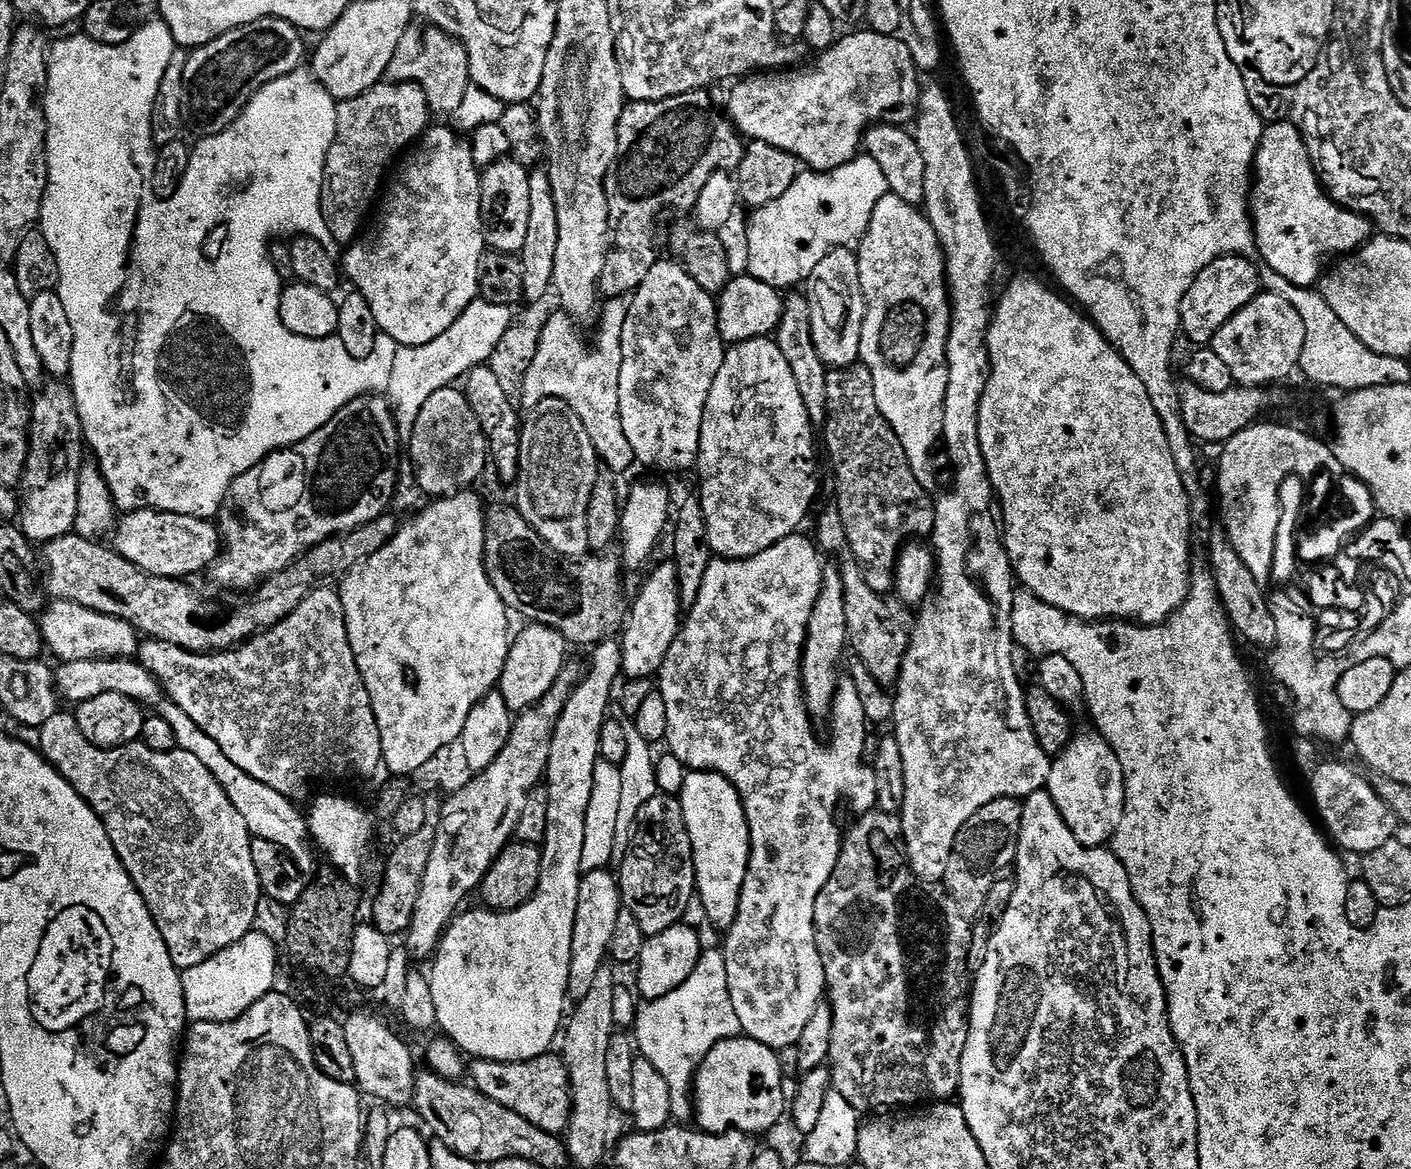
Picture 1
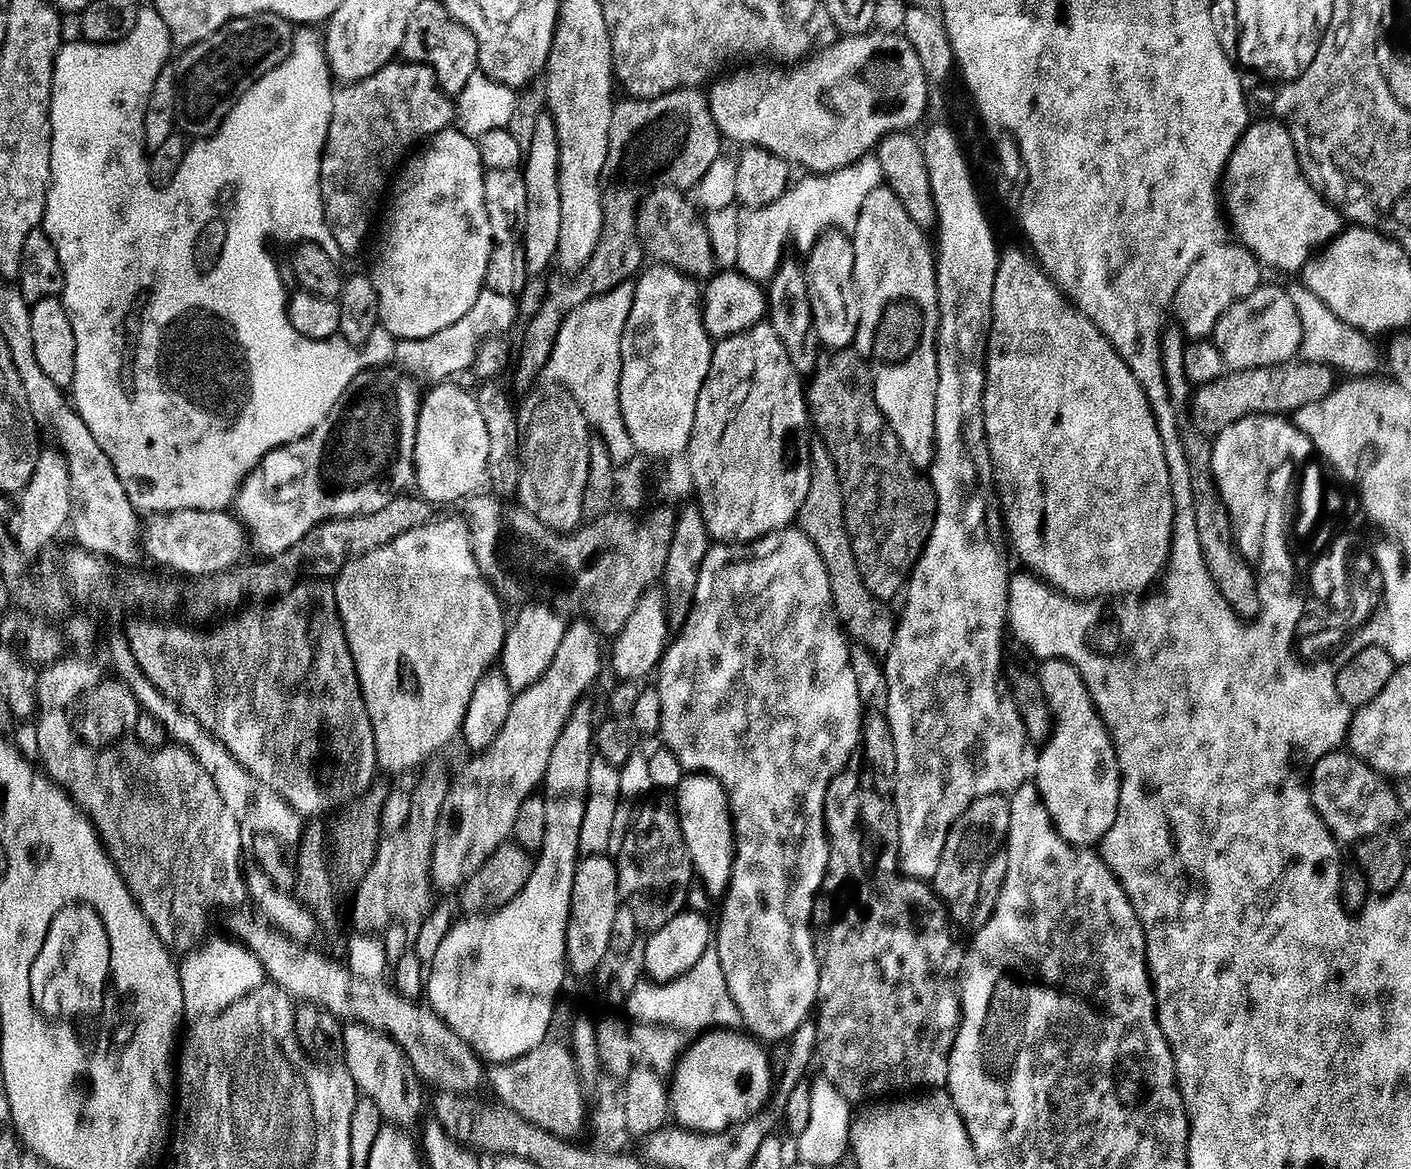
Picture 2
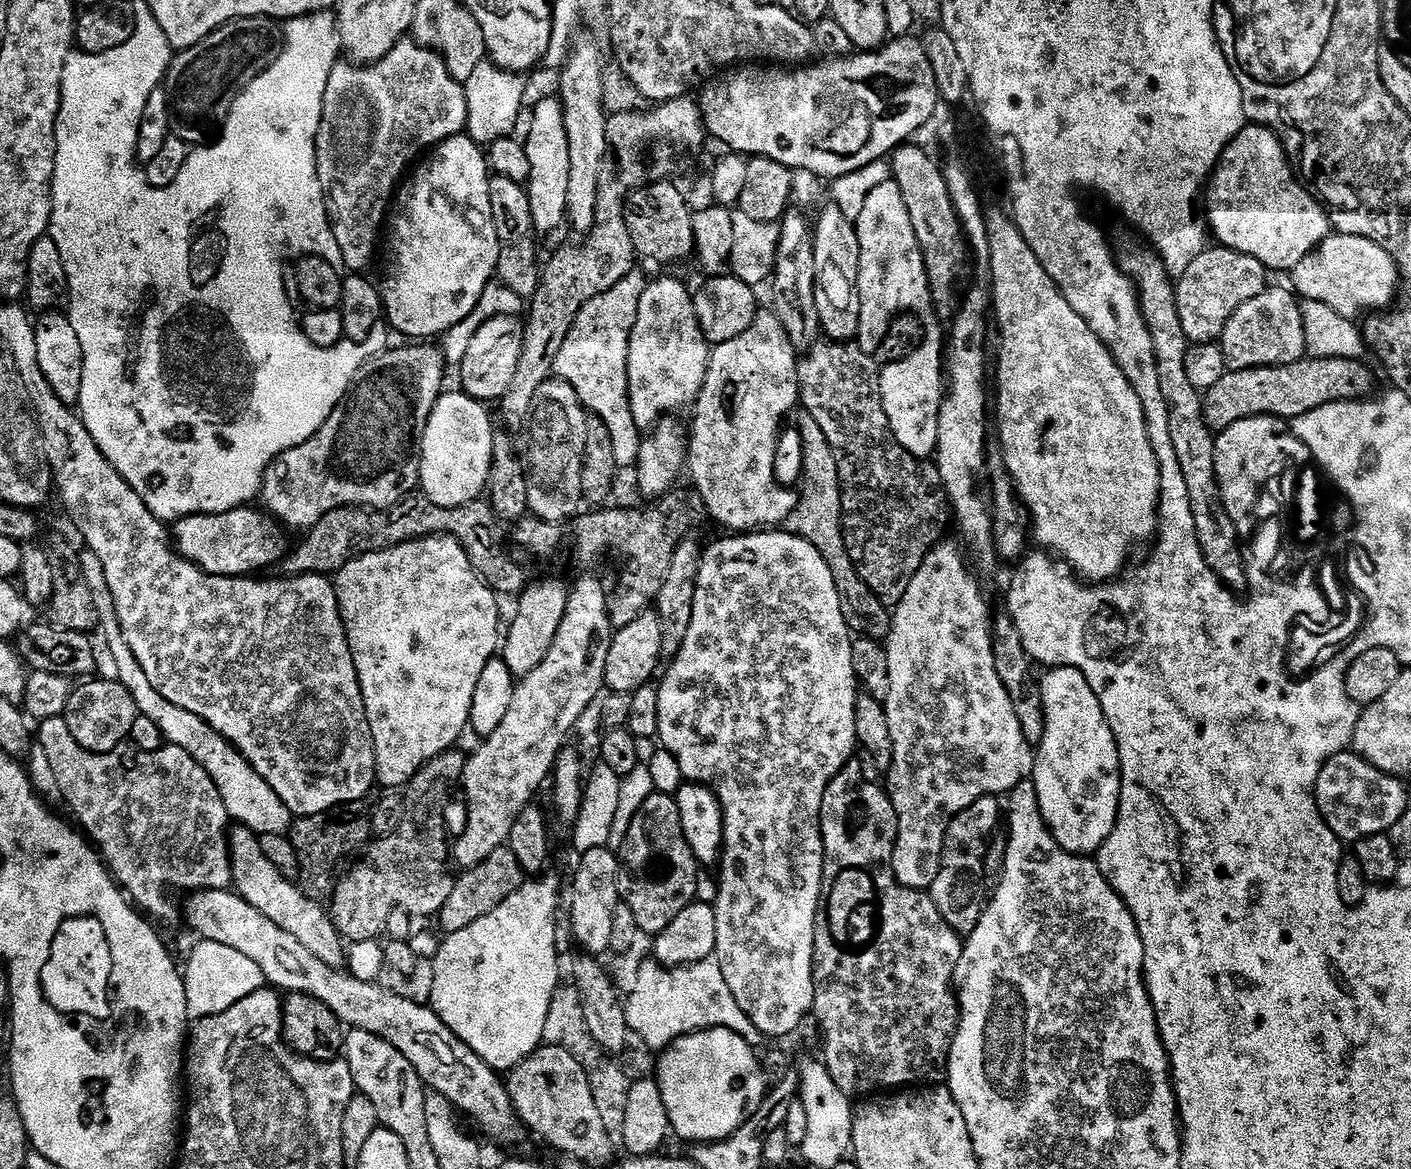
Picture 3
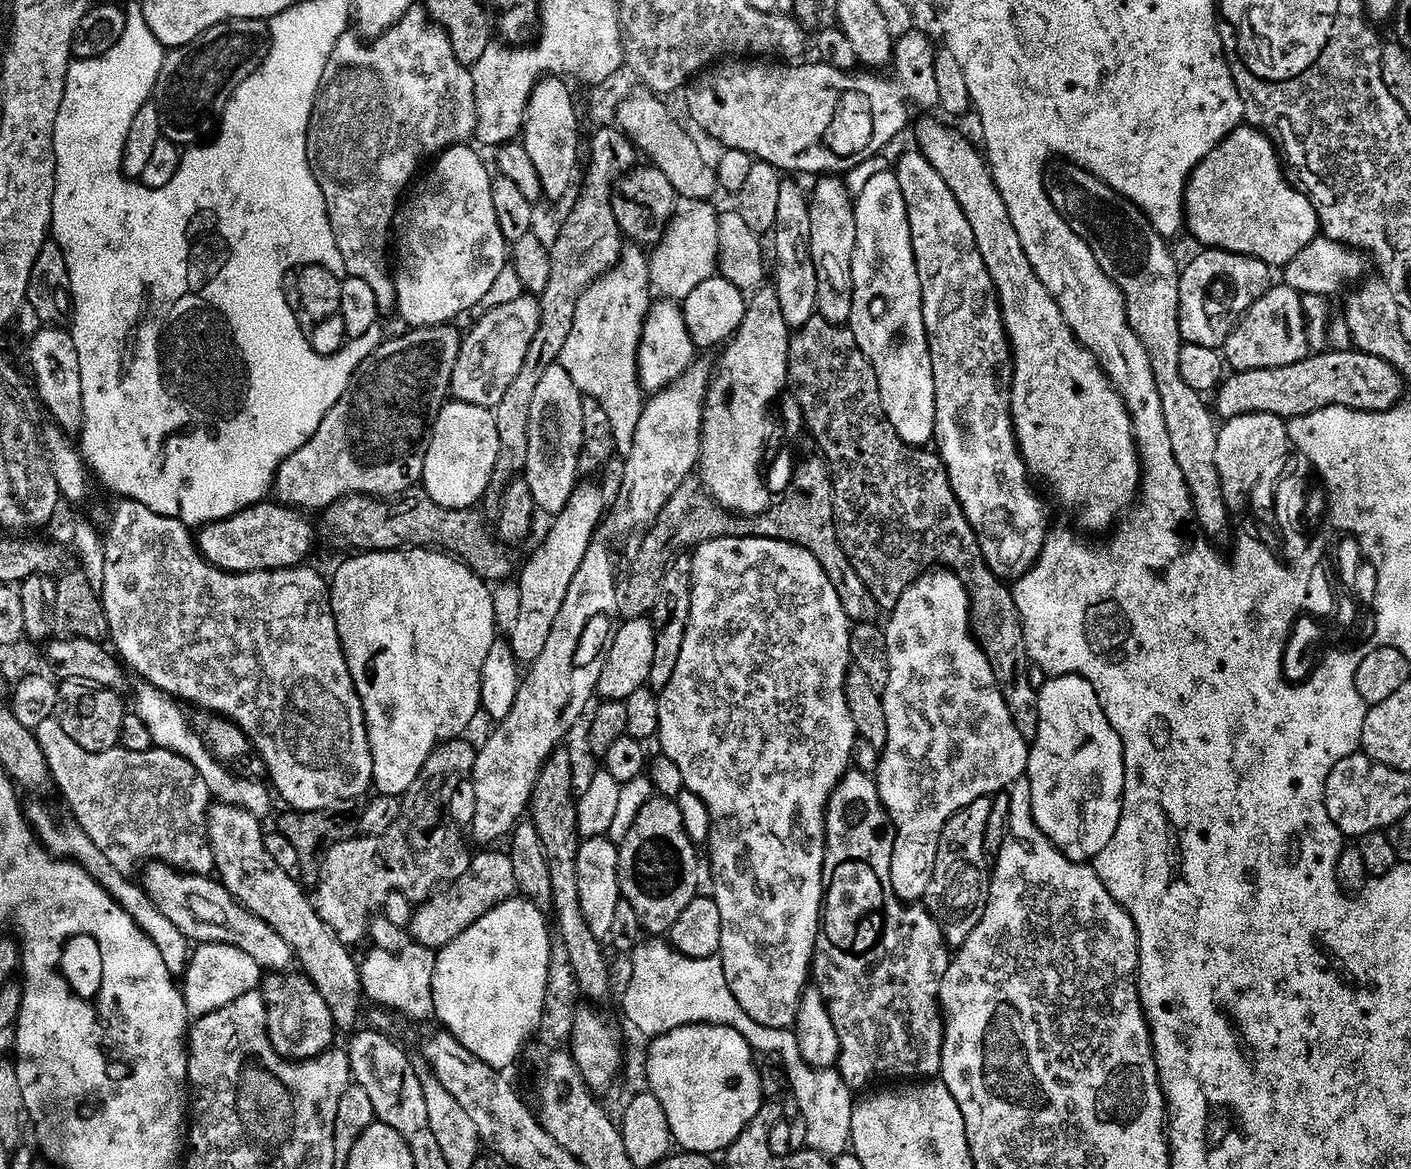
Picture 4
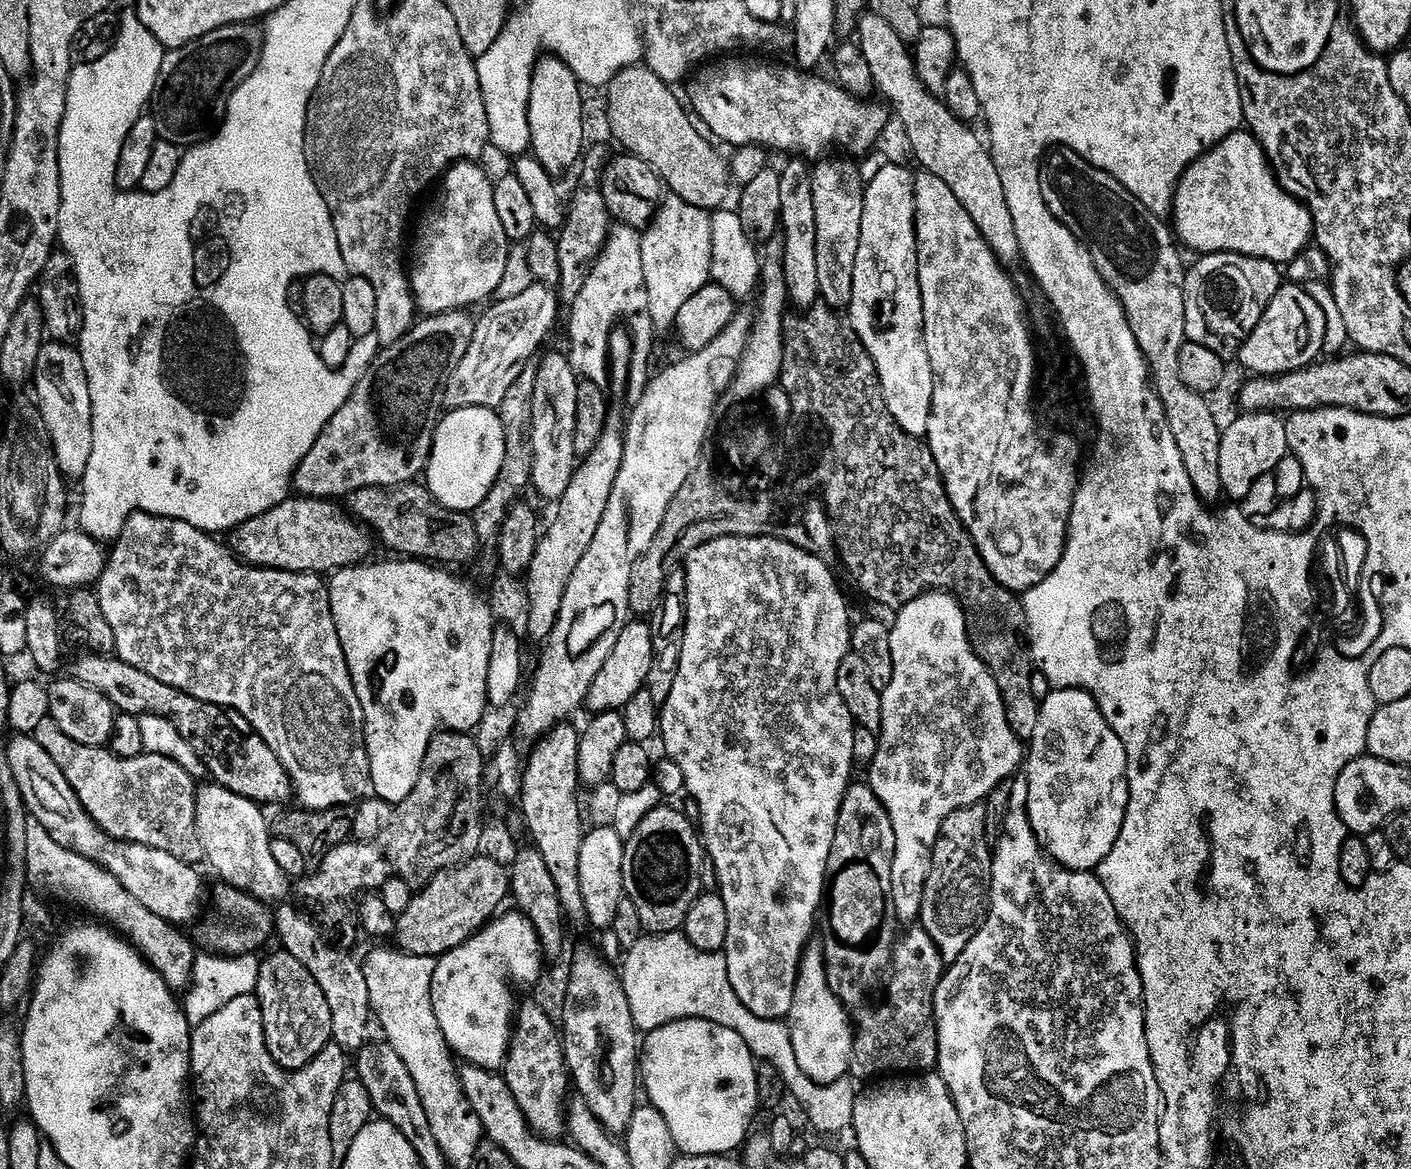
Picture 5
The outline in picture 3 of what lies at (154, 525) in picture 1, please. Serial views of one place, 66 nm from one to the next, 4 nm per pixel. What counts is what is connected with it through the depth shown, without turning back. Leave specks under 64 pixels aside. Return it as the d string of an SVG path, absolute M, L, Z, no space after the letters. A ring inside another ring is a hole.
M245 506L218 514L183 516L174 524L174 547L203 572L215 576L251 577L263 573L260 572L263 568L283 561L290 551L290 543L284 537L285 529L267 511L257 508Z

